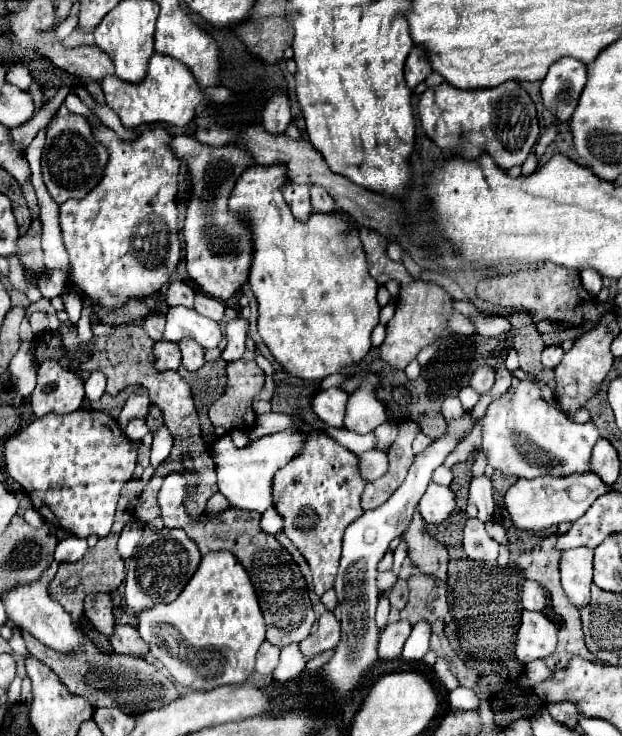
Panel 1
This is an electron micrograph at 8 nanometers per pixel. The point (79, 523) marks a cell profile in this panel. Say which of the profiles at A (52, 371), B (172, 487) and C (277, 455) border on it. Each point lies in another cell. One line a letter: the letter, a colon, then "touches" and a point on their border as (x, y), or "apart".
A: touches (57, 413)
B: apart
C: apart

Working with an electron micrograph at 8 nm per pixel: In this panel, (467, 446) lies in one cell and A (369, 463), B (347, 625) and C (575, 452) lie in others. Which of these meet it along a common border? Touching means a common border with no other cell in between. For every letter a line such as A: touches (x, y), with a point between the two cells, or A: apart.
A: apart
B: touches (458, 443)
C: touches (481, 433)

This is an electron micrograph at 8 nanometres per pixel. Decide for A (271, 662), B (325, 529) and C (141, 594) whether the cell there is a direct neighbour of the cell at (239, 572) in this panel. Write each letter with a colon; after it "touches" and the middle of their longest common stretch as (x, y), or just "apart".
A: touches (256, 654)
B: apart
C: touches (178, 594)

